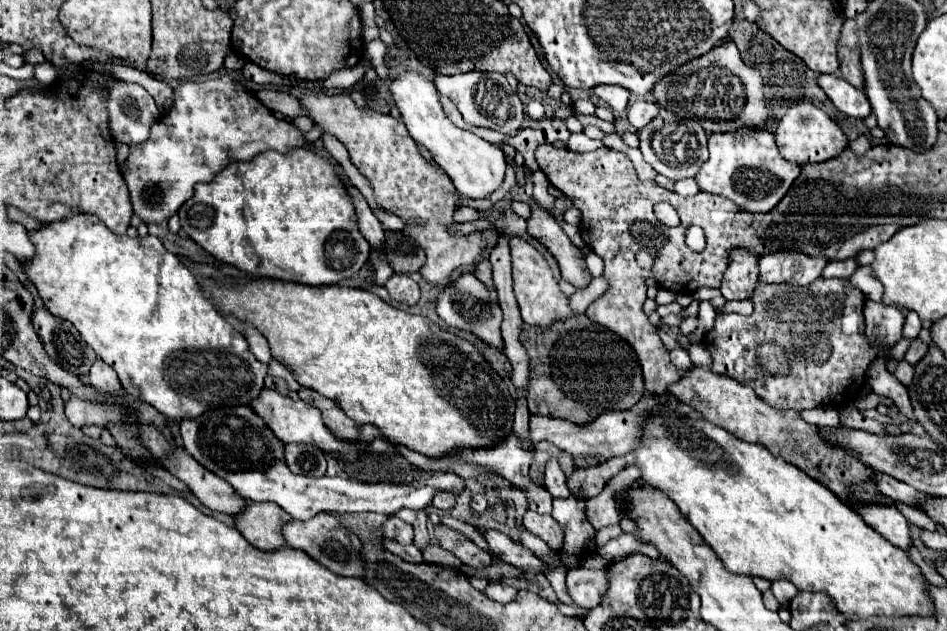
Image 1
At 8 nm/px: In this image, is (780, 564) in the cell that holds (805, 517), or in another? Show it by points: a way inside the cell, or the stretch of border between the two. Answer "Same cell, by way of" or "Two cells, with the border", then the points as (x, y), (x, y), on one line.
Same cell, by way of (787, 541)

